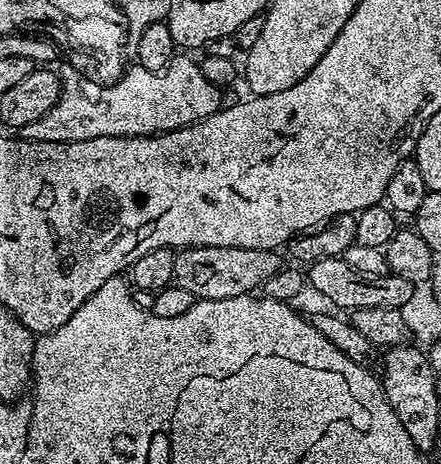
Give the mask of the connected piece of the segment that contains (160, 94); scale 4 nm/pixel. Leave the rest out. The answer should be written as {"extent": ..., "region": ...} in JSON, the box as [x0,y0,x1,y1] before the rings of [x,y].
{"extent":[20,56,224,142],"region":[[[175,56],[167,66],[160,68],[160,72],[148,72],[148,68],[137,64],[131,65],[123,73],[122,78],[113,83],[116,88],[114,100],[118,98],[116,102],[112,102],[112,100],[110,102],[70,102],[70,96],[74,100],[74,96],[78,92],[74,88],[74,84],[80,80],[82,73],[83,71],[77,70],[72,64],[61,67],[60,100],[56,100],[53,108],[44,116],[40,116],[40,120],[36,120],[36,124],[21,127],[20,134],[23,139],[31,142],[83,142],[93,138],[149,138],[156,134],[167,134],[169,130],[179,130],[185,126],[196,124],[221,110],[224,105],[223,91],[208,84],[208,79],[204,76],[204,72],[200,72],[195,59],[182,58],[182,56]]]}

